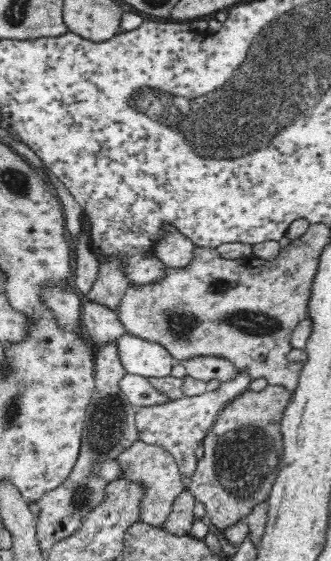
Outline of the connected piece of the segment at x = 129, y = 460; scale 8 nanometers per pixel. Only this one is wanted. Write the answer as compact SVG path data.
M139 439L119 454L117 462L119 462L123 478L133 480L143 486L139 525L145 528L157 528L163 525L167 515L171 513L175 499L186 490L173 454L157 444L147 444Z

